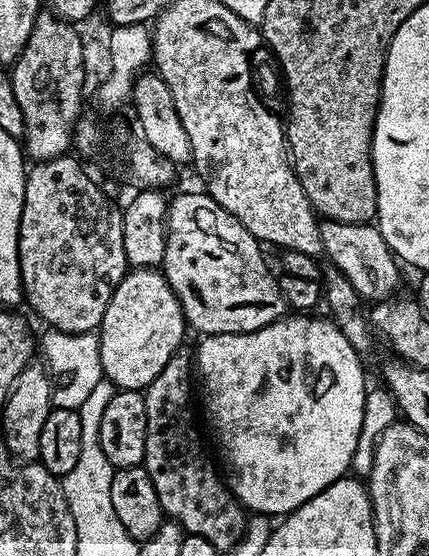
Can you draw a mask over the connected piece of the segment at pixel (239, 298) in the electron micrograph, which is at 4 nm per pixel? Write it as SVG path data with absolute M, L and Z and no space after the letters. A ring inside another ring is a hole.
M199 191L171 197L168 205L168 237L162 265L164 277L170 282L182 306L187 327L197 328L204 336L213 336L257 332L262 330L262 326L270 326L274 321L284 319L289 307L280 292L279 279L275 275L272 277L264 261L265 249L261 241L250 234L250 230L246 230L246 226L242 226L242 222L231 216L207 191Z

